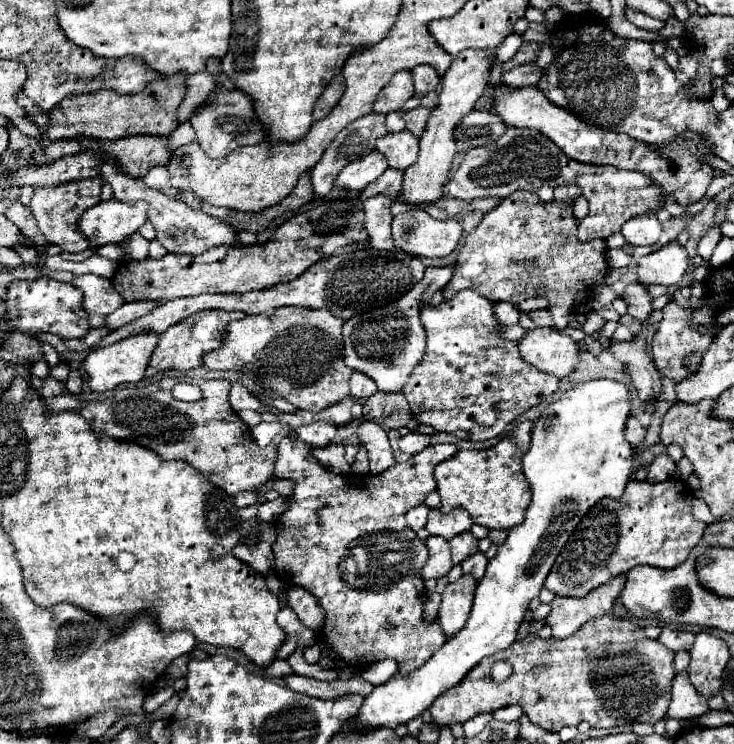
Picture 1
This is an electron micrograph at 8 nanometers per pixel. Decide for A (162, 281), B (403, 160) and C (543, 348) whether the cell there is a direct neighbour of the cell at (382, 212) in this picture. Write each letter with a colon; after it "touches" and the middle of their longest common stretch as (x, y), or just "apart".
A: touches (363, 222)
B: apart
C: apart

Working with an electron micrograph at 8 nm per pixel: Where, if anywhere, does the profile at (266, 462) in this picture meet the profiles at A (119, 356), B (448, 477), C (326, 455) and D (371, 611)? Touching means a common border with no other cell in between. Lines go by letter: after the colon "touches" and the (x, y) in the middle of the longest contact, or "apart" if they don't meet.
A: touches (124, 385)
B: apart
C: apart
D: touches (275, 461)

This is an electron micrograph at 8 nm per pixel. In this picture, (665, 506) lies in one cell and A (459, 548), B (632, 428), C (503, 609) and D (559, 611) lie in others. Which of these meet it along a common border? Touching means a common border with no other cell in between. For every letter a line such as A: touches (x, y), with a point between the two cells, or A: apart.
A: apart
B: apart
C: touches (579, 523)
D: touches (591, 590)

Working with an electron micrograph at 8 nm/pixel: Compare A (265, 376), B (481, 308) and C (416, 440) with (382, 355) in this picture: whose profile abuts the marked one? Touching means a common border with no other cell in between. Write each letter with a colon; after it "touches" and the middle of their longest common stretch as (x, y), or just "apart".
A: touches (342, 348)
B: touches (425, 346)
C: apart

